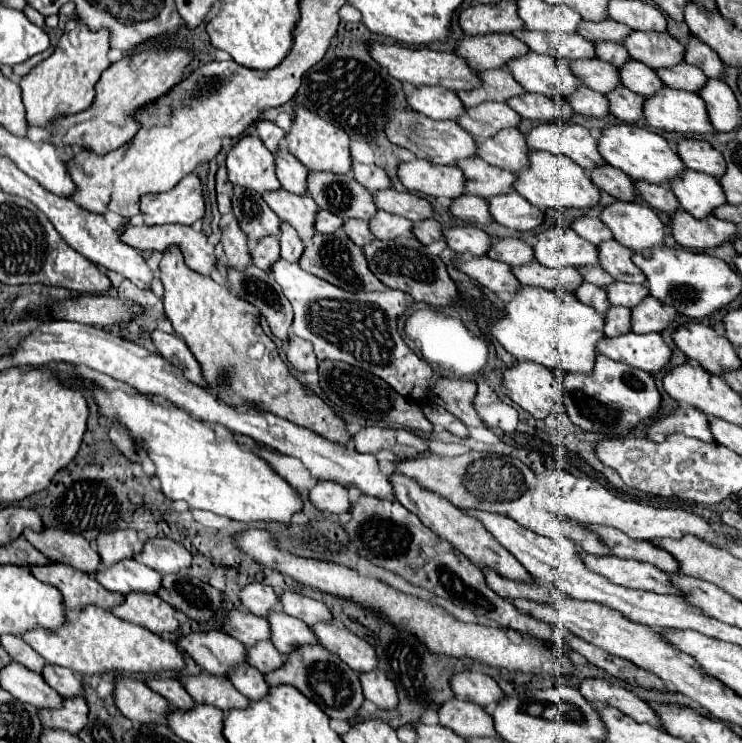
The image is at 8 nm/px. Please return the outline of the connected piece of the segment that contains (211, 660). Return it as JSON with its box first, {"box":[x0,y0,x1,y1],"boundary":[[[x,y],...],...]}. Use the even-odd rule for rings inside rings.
{"box":[177,631,245,675],"boundary":[[[191,631],[177,645],[207,673],[227,675],[233,665],[245,663],[245,645],[223,631]]]}

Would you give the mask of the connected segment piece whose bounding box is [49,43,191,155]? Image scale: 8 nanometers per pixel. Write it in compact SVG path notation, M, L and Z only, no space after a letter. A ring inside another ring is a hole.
M157 43L123 57L113 63L107 71L103 71L97 83L97 97L93 105L77 115L53 119L49 125L51 139L49 143L55 147L79 147L89 149L97 155L105 155L109 151L119 149L139 131L139 123L133 119L145 105L157 101L157 97L169 93L173 85L181 81L183 69L189 65L191 55L181 47L159 47Z

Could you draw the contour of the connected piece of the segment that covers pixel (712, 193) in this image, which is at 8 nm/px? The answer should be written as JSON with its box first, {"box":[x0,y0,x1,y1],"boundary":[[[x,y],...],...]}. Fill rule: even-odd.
{"box":[669,169,725,219],"boundary":[[[685,169],[681,177],[669,181],[669,187],[673,195],[677,195],[679,205],[693,217],[703,219],[705,215],[711,215],[717,205],[725,203],[725,193],[719,181],[705,173]]]}

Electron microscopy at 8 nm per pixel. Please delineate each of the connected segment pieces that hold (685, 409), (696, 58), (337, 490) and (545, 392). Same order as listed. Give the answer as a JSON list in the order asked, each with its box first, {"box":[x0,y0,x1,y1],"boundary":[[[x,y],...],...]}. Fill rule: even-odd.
[{"box":[645,405,713,441],"boundary":[[[679,405],[673,413],[653,419],[647,423],[645,433],[653,441],[663,441],[667,433],[683,433],[701,441],[713,441],[707,415],[689,405]]]},{"box":[683,35,725,79],"boundary":[[[689,35],[689,41],[685,45],[685,57],[683,57],[683,61],[699,67],[707,77],[723,79],[725,67],[721,63],[721,59],[717,57],[717,53],[713,49],[709,49],[709,45],[705,45],[703,41],[699,41],[693,35]]]},{"box":[309,481,353,515],"boundary":[[[323,481],[315,489],[311,489],[309,499],[315,507],[327,509],[335,515],[347,515],[353,505],[349,491],[343,489],[343,485],[337,485],[333,481]]]},{"box":[501,361,563,419],"boundary":[[[517,361],[501,375],[507,397],[535,419],[547,419],[561,405],[563,387],[551,369],[533,361]]]}]

